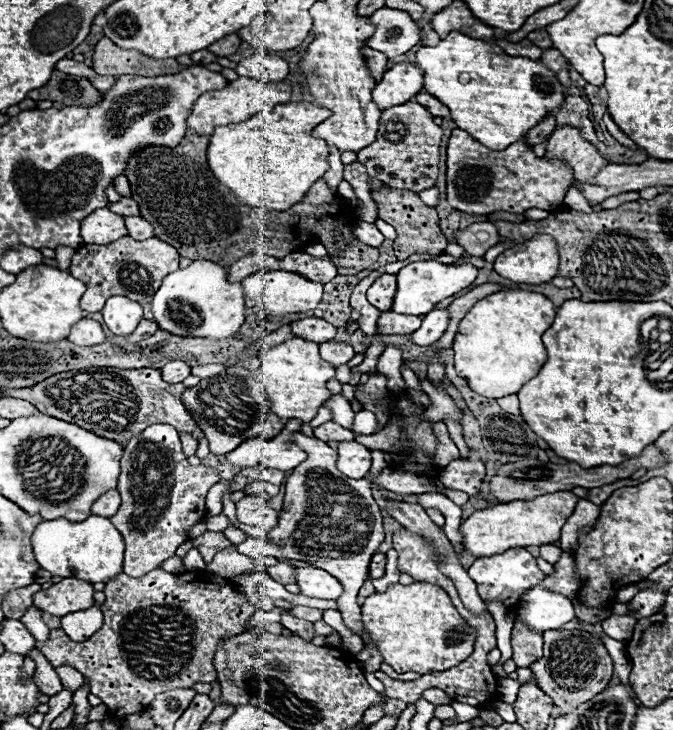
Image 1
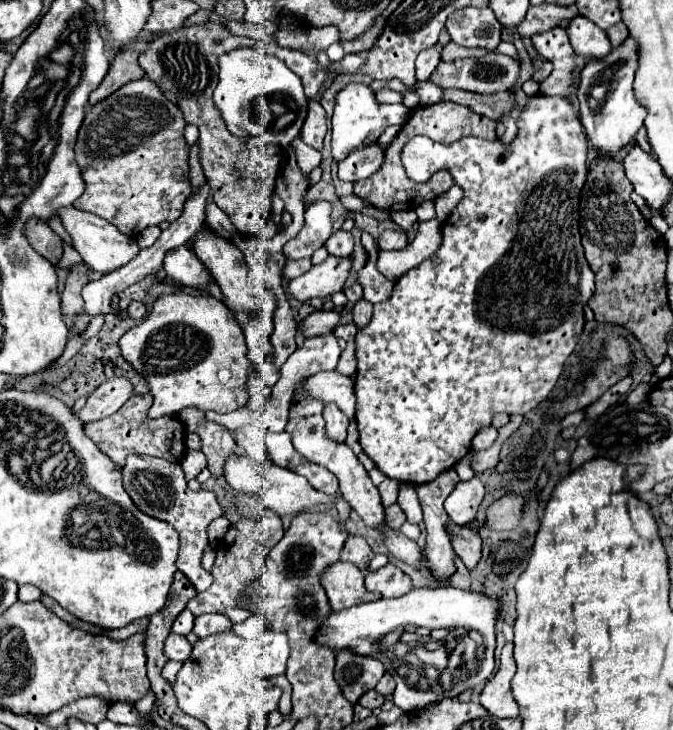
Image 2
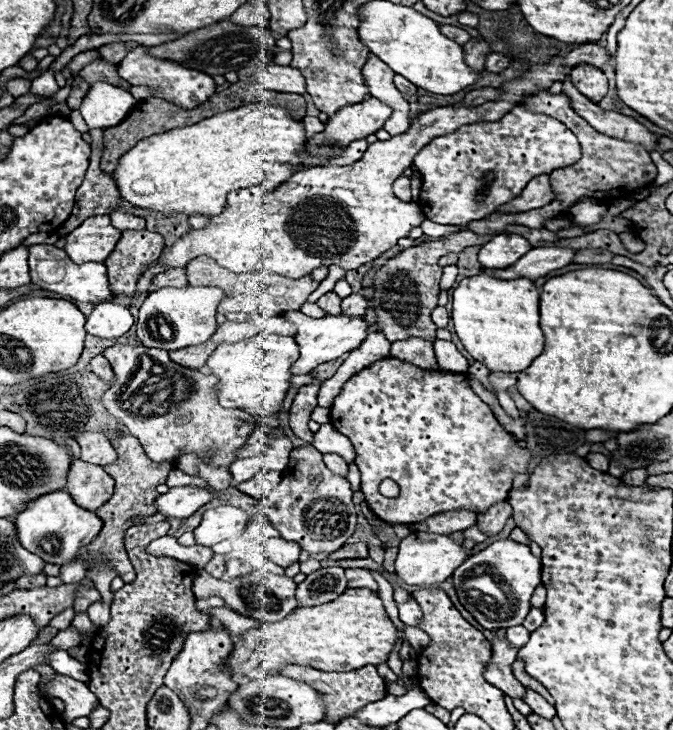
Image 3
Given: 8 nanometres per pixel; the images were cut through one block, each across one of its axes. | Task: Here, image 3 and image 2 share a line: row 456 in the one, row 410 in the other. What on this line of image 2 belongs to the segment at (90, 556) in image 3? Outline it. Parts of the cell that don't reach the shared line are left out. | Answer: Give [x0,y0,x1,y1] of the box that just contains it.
[84,394,186,468]

